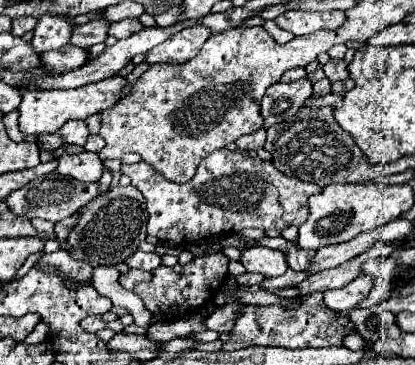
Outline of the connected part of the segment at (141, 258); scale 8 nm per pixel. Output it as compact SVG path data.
M137 251L137 253L133 253L133 257L129 257L127 265L133 267L133 269L151 271L151 269L157 269L157 267L161 265L161 257L159 257L157 253L143 253L143 251Z

